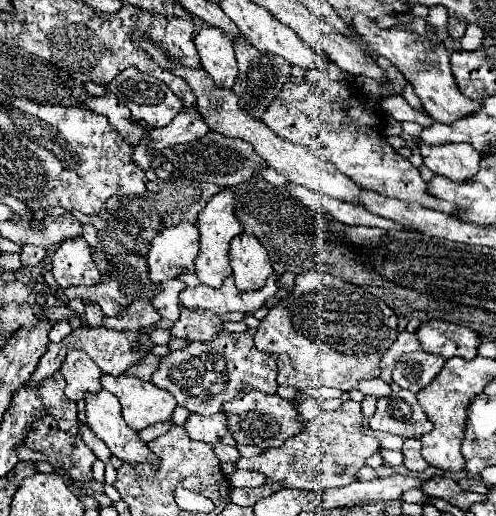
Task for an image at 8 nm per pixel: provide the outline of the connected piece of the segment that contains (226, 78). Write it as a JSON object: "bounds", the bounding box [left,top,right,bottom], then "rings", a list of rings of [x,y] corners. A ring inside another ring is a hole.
{"bounds":[193,26,237,88],"rings":[[[205,26],[193,38],[201,66],[211,74],[213,82],[221,88],[231,88],[237,78],[237,62],[231,38],[223,34],[223,30],[215,30],[213,26]]]}

